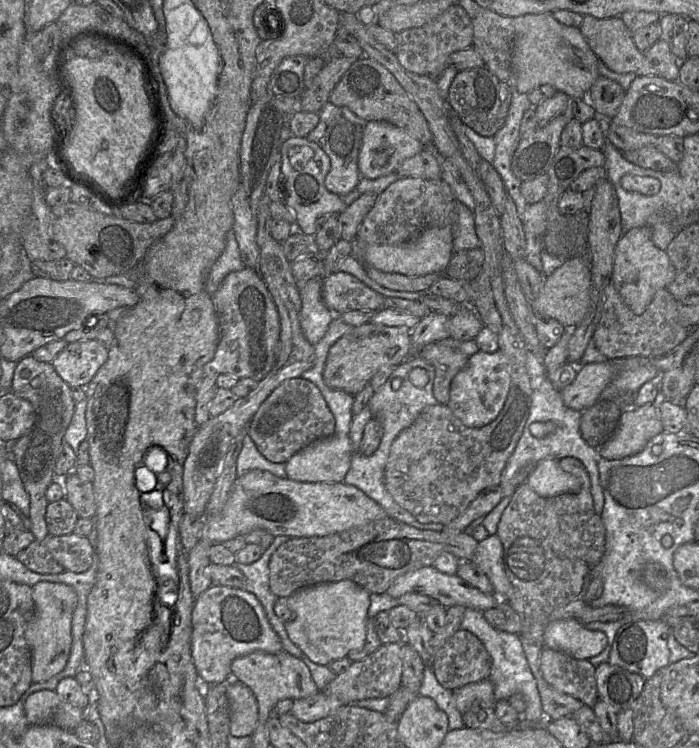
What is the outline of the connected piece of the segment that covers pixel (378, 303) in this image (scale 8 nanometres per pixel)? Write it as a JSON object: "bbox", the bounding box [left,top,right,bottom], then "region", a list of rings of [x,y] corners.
{"bbox":[322,272,386,315],"region":[[[334,272],[322,277],[322,298],[336,315],[351,310],[377,311],[384,308],[386,297],[374,291],[347,272]]]}

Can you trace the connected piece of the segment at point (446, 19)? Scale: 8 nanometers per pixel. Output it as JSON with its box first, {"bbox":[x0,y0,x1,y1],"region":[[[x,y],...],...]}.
{"bbox":[396,5,473,78],"region":[[[459,5],[450,6],[431,22],[396,34],[396,56],[401,66],[418,75],[438,78],[444,72],[448,57],[472,46],[473,25],[467,12]]]}

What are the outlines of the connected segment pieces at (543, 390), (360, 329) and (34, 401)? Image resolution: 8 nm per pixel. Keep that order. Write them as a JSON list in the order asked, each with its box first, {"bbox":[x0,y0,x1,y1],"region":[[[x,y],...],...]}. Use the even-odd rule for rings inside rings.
[{"bbox":[501,350,605,516],"region":[[[527,350],[526,368],[531,387],[530,412],[515,450],[509,457],[505,468],[503,469],[501,481],[505,481],[507,477],[513,472],[517,464],[521,462],[521,459],[523,458],[523,452],[526,450],[531,450],[533,452],[534,457],[536,458],[536,462],[544,459],[561,460],[566,457],[575,458],[583,463],[589,475],[594,509],[596,514],[600,516],[605,503],[603,490],[600,485],[598,469],[598,462],[602,457],[600,456],[598,449],[589,446],[581,435],[580,422],[582,411],[573,410],[565,406],[560,392],[553,387],[552,382],[549,379],[547,370],[542,362],[542,358],[536,356],[530,350]],[[547,421],[552,421],[556,424],[556,429],[554,432],[550,433],[544,438],[534,437],[531,434],[530,426],[535,422]]]},{"bbox":[323,323,411,396],"region":[[[365,323],[345,333],[330,348],[323,378],[325,383],[337,390],[355,396],[364,389],[374,374],[383,366],[396,367],[411,355],[411,330]]]},{"bbox":[9,355,75,542],"region":[[[28,355],[17,362],[9,392],[29,401],[36,415],[32,429],[10,445],[9,456],[13,459],[24,489],[29,495],[30,510],[28,520],[30,532],[38,542],[49,537],[45,521],[48,501],[46,490],[55,478],[55,465],[64,444],[64,434],[73,416],[75,402],[71,387],[59,376],[51,363],[39,362]]]}]

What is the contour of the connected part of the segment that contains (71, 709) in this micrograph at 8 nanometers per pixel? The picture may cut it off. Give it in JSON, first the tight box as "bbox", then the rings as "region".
{"bbox":[24,690,85,732],"region":[[[50,690],[32,693],[25,701],[24,713],[29,726],[53,725],[71,732],[85,719],[85,710]]]}

